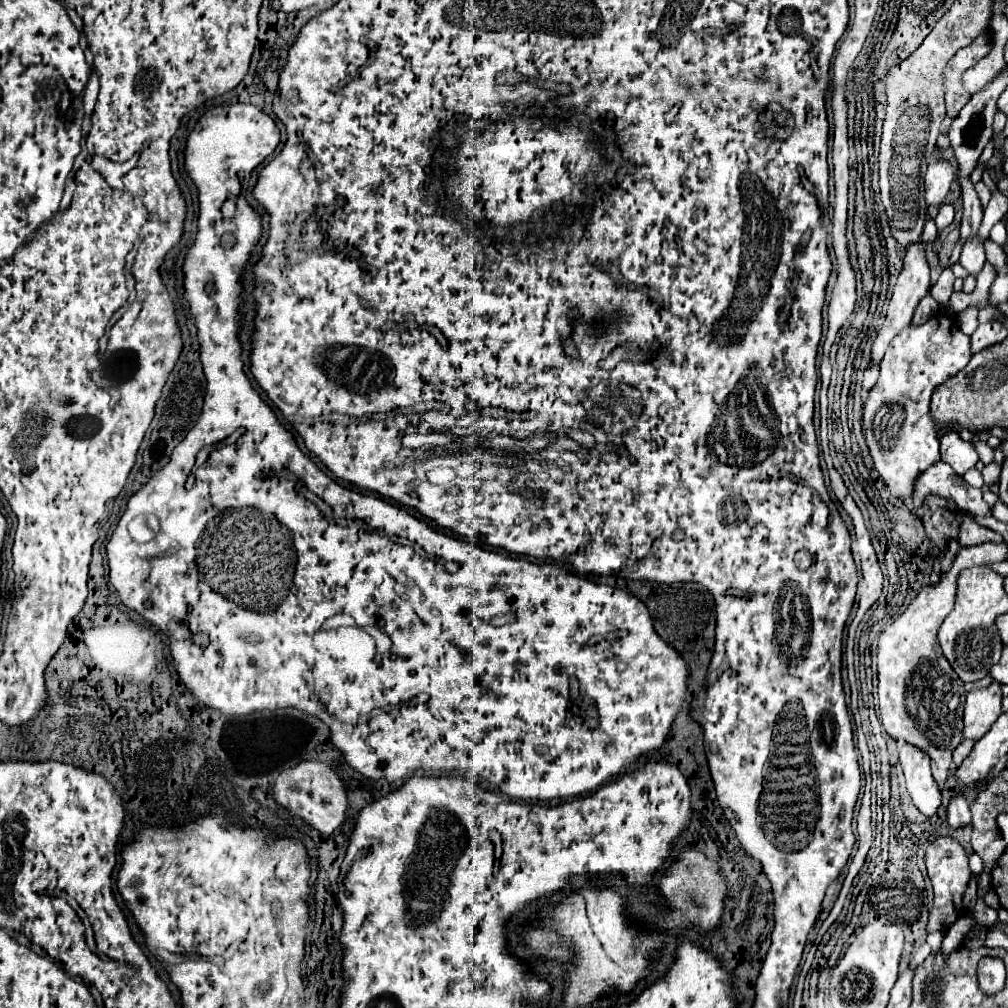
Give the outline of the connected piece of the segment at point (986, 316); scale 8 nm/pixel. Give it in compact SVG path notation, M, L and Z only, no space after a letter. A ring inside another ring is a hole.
M991 305L985 307L985 309L981 309L979 315L977 315L977 321L979 323L987 323L987 321L993 321L993 319L1003 319L1003 313L999 309L991 307Z

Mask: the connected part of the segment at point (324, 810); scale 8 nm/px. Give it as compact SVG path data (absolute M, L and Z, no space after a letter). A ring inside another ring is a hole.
M305 761L295 769L283 771L275 781L275 799L287 807L293 815L301 817L321 833L333 833L345 819L347 809L347 791L341 777L333 771L331 765L321 761Z

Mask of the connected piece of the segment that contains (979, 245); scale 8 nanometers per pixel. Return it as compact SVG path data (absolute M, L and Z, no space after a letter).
M973 237L963 245L959 263L967 269L969 275L979 275L985 263L985 249L983 249L983 237Z

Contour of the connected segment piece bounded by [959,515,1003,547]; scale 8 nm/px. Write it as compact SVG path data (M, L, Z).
M971 515L965 517L965 521L961 523L961 531L959 531L959 545L961 547L973 547L973 545L979 545L979 543L985 543L985 541L1003 541L1003 537L999 537L999 533L987 529L987 527L981 527L973 521Z

